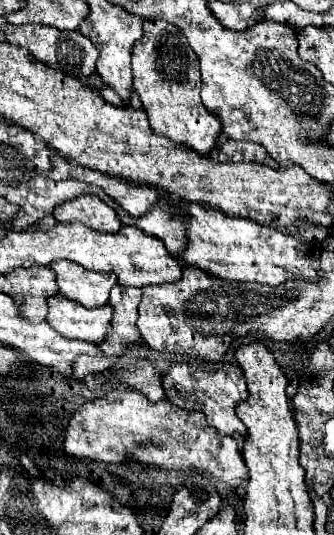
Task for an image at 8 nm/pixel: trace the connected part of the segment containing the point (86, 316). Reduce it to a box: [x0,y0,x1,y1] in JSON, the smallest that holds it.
[46,294,114,346]

